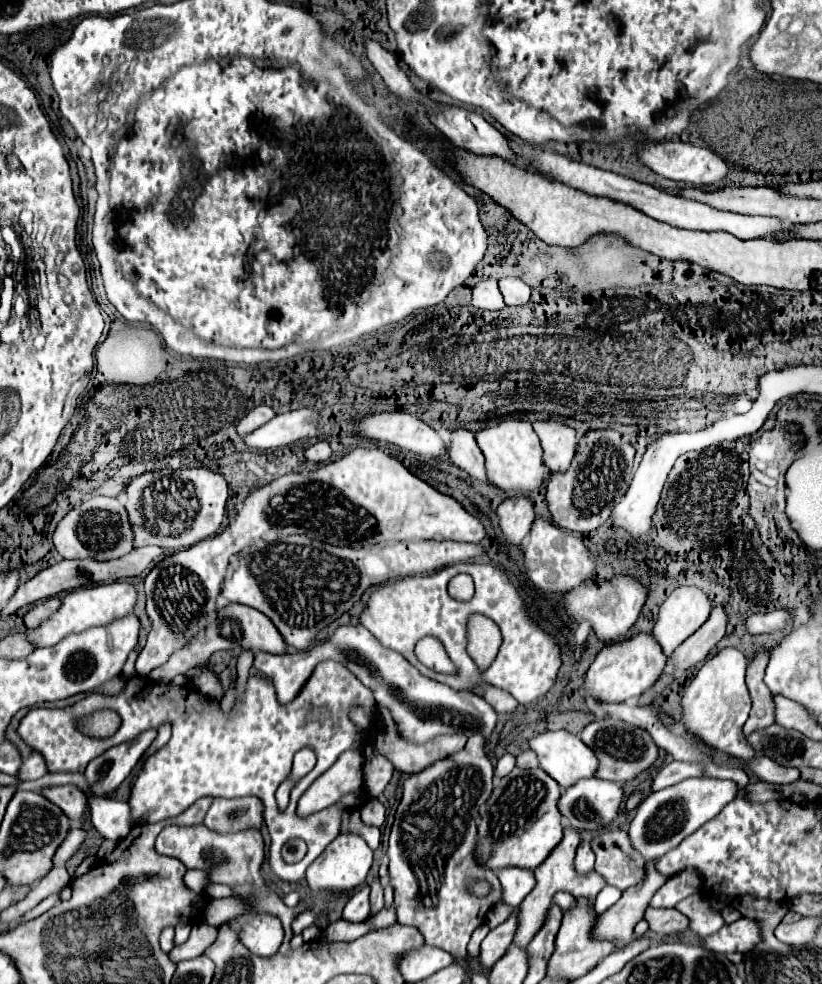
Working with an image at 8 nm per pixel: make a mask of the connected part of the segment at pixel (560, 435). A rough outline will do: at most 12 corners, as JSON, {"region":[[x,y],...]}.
{"region":[[535,422],[545,462],[567,472],[579,446],[575,430]]}

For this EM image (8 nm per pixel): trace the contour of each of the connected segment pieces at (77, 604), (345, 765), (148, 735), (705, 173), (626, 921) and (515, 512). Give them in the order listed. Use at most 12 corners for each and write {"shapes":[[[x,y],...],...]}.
{"shapes":[[[129,582],[73,590],[29,632],[39,648],[129,616]],[[347,750],[301,796],[307,818],[363,790],[363,754]],[[149,728],[135,740],[93,758],[85,770],[95,794],[113,792],[155,740]],[[651,142],[653,172],[691,186],[723,184],[729,166],[709,148]],[[649,864],[645,880],[595,916],[591,938],[623,950],[649,900],[665,882]],[[525,496],[499,508],[503,540],[521,546],[535,514]]]}

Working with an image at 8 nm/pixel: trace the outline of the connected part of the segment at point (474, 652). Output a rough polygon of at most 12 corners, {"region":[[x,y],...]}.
{"region":[[481,614],[467,620],[467,652],[485,672],[501,632]]}

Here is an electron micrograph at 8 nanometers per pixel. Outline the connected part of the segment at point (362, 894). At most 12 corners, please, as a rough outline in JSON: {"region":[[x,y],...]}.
{"region":[[369,888],[347,902],[343,918],[361,922],[369,916]]}

